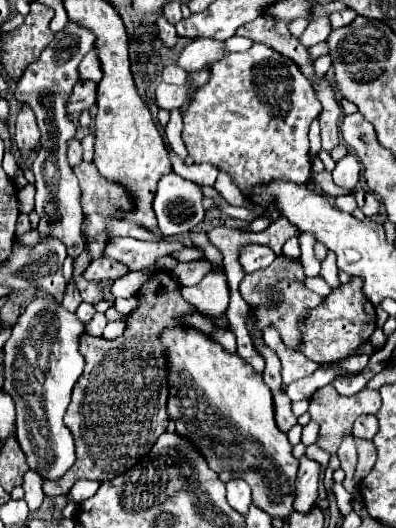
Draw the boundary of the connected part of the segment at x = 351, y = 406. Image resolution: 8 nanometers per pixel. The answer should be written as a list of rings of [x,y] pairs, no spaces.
[[[324,386],[320,390],[316,390],[310,398],[310,408],[308,414],[312,416],[314,422],[318,422],[320,426],[320,438],[318,438],[318,446],[324,448],[328,454],[336,454],[342,436],[346,430],[352,428],[354,420],[362,414],[376,414],[380,410],[380,394],[378,390],[362,390],[356,396],[342,396],[336,392],[334,386]]]

